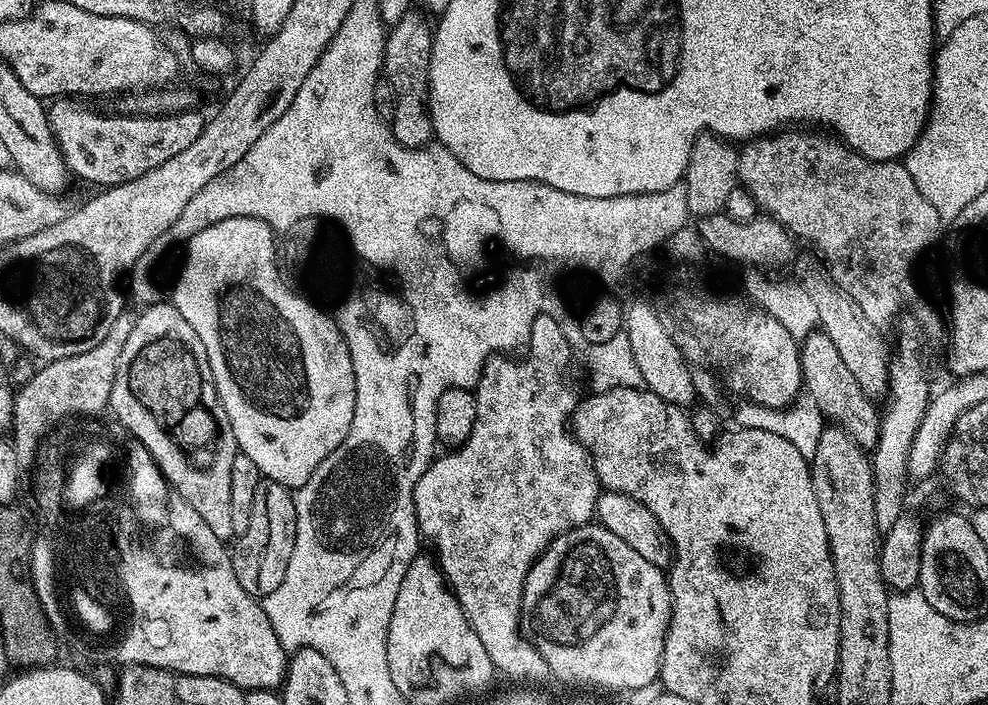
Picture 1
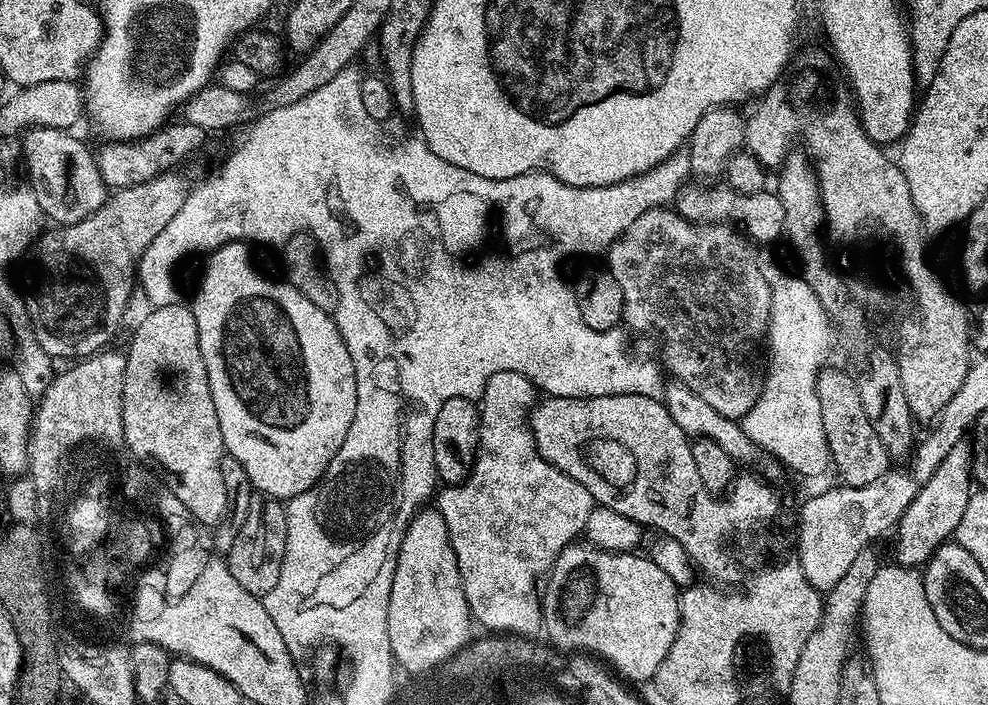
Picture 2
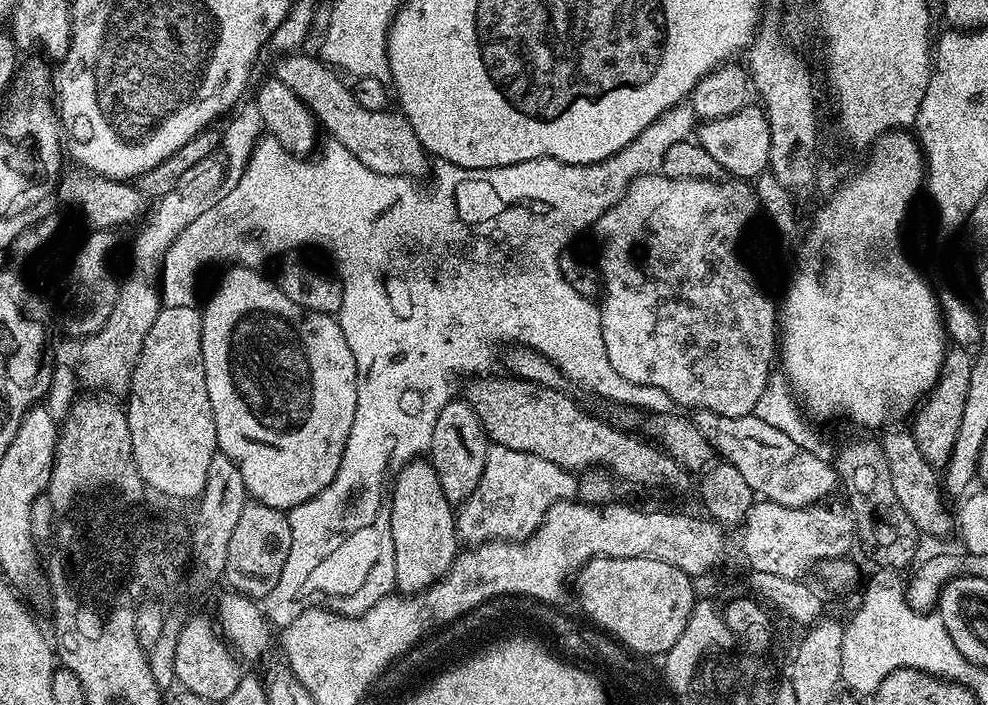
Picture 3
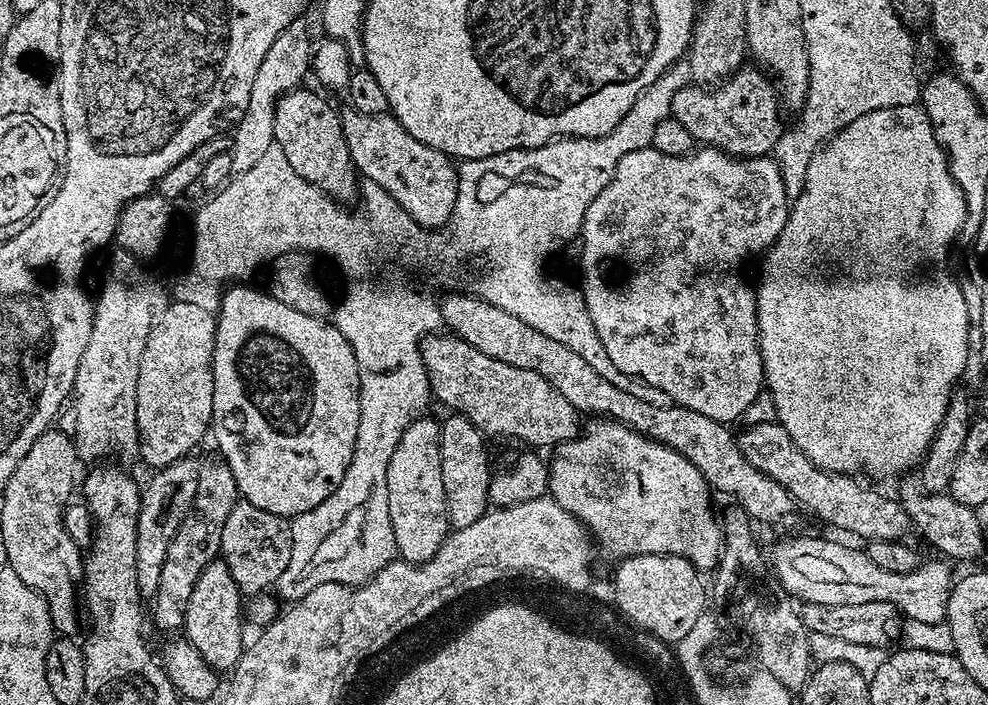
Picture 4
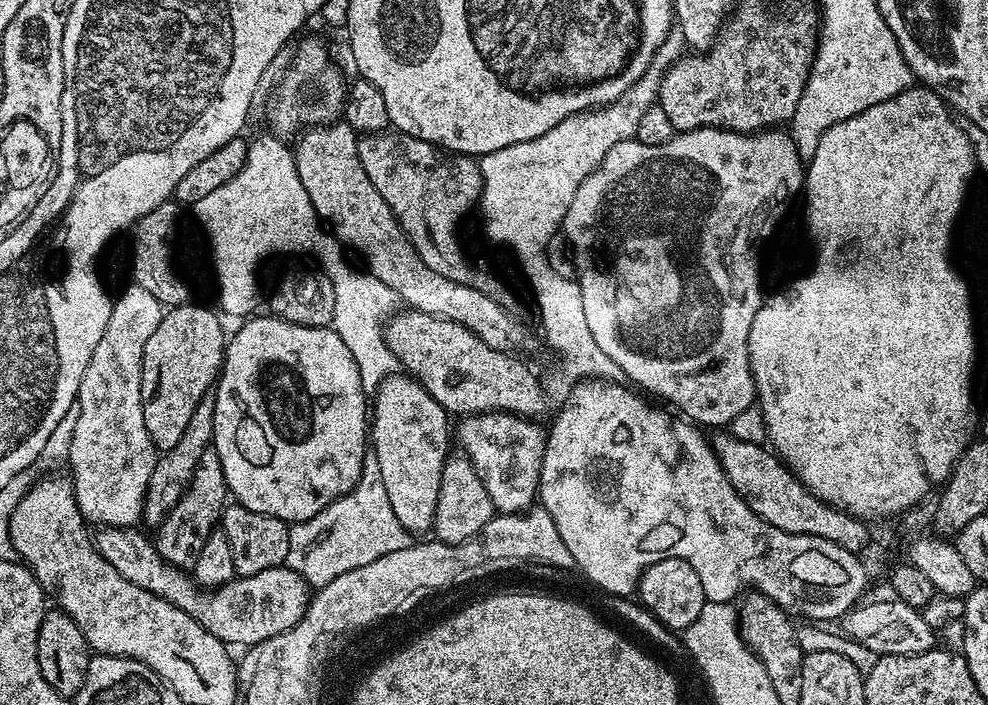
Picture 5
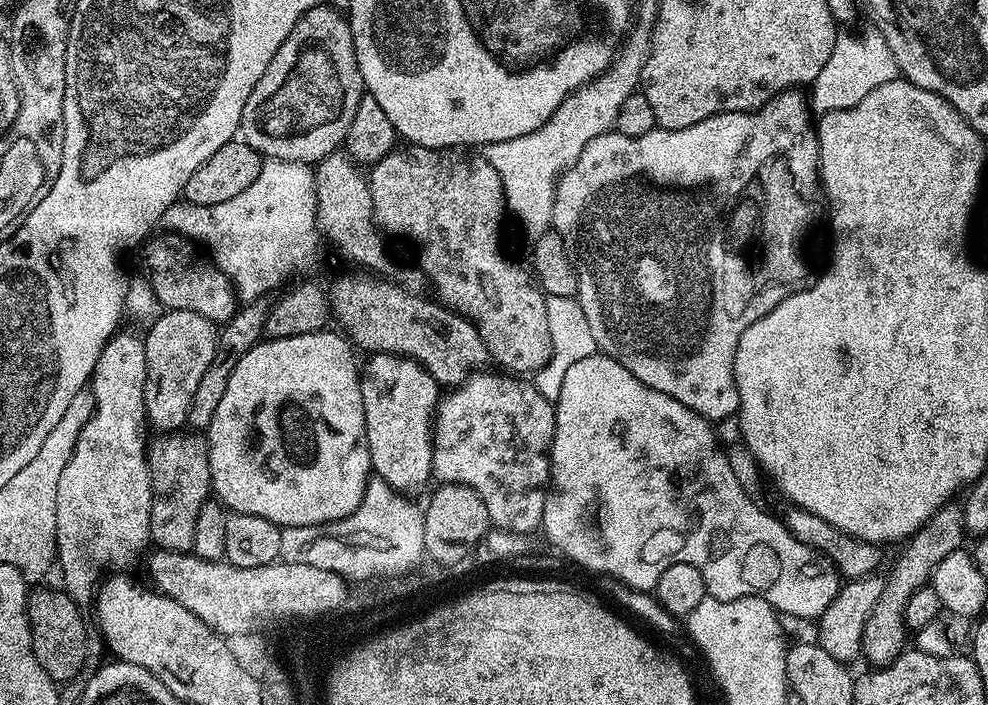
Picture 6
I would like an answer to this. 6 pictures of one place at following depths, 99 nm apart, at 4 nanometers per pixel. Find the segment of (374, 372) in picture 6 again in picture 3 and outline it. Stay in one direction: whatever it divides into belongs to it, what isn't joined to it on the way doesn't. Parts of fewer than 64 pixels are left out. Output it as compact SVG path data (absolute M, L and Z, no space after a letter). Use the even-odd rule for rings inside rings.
M427 459L406 465L397 476L395 473L388 517L394 538L396 588L404 594L419 594L444 579L458 555L456 512L442 494L438 474Z

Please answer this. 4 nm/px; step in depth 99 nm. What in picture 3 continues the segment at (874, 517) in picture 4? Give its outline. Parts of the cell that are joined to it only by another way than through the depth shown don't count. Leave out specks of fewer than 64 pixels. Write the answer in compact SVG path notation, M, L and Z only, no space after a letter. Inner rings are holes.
M696 410L690 419L698 434L712 445L715 455L740 471L752 493L765 501L790 508L809 508L827 501L827 496L837 491L836 469L829 461L798 447L782 430L754 415L726 418L710 410Z

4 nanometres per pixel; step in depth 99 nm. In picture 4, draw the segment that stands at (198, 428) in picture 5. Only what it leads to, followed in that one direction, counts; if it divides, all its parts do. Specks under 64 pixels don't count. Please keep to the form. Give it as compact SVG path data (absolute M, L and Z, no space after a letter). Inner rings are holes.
M184 457L170 466L155 471L148 484L141 489L138 526L135 530L136 581L143 599L153 599L158 590L166 551L178 526L192 508L198 490L201 461L197 457Z

